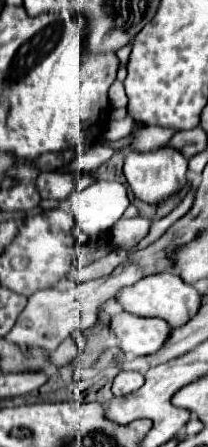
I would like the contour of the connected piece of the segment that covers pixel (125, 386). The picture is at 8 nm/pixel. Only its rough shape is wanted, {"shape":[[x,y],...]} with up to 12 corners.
{"shape":[[119,372],[113,394],[127,396],[143,384],[141,372]]}

